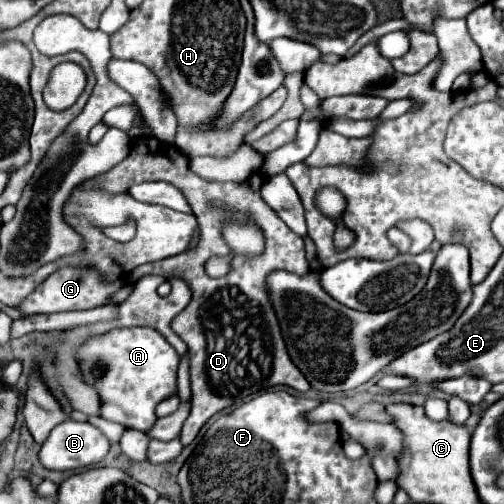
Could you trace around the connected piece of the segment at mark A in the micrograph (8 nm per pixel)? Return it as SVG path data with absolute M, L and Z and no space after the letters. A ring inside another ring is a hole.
M113 329L105 335L91 337L79 349L77 357L85 381L99 389L101 417L123 427L139 429L145 433L151 431L153 423L157 421L157 403L177 393L179 355L155 329Z

